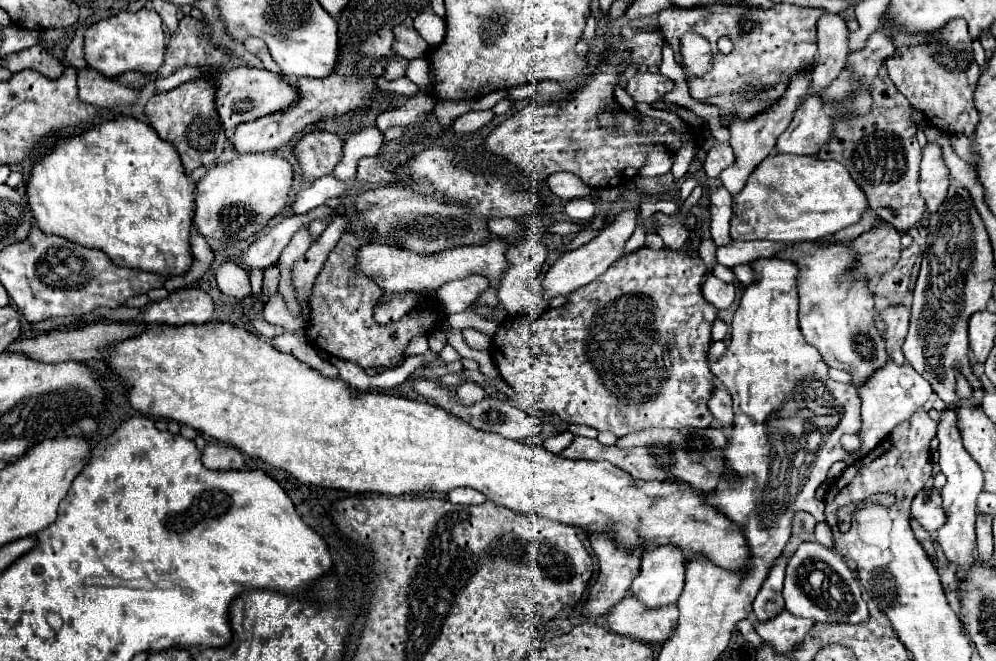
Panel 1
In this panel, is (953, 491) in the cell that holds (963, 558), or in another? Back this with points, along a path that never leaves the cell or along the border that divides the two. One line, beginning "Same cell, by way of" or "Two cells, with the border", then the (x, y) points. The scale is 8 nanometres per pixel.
Same cell, by way of (966, 507)

